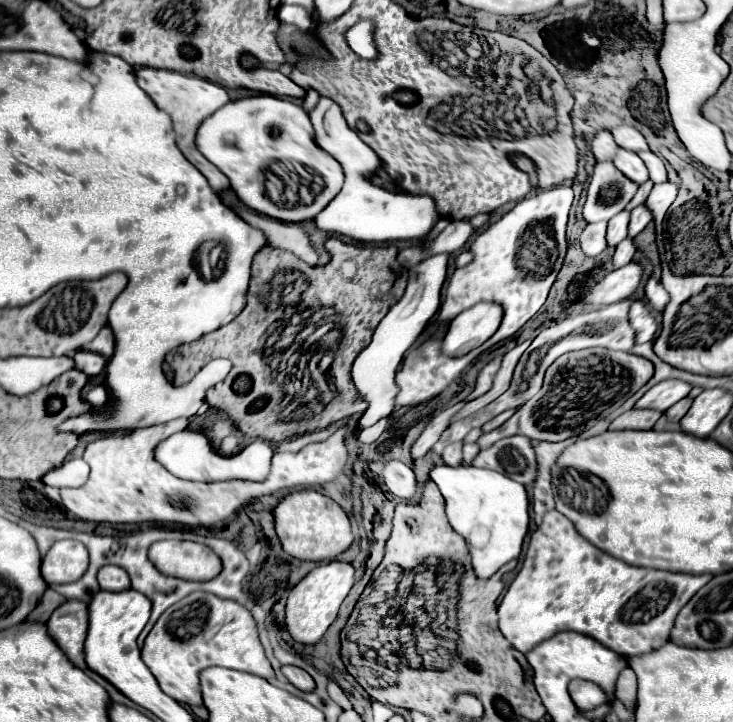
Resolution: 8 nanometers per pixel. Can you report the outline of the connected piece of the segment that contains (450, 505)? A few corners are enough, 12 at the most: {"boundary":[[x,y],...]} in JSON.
{"boundary":[[472,465],[434,467],[478,579],[520,555],[524,485]]}

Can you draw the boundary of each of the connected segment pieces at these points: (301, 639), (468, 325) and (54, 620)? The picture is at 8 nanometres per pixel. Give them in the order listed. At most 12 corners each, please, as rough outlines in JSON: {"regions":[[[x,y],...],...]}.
{"regions":[[[342,561],[312,569],[286,601],[294,641],[322,639],[354,585]],[[476,303],[448,327],[442,353],[476,349],[500,327],[502,307]],[[68,599],[50,615],[50,637],[80,669],[88,629],[86,603]]]}

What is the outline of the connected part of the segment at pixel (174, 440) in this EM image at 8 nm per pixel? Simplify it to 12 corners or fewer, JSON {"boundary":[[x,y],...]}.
{"boundary":[[184,429],[156,445],[156,461],[188,481],[262,481],[274,451],[256,439],[224,457]]}

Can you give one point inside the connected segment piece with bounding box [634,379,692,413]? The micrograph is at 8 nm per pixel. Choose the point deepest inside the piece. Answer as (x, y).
(666, 393)

